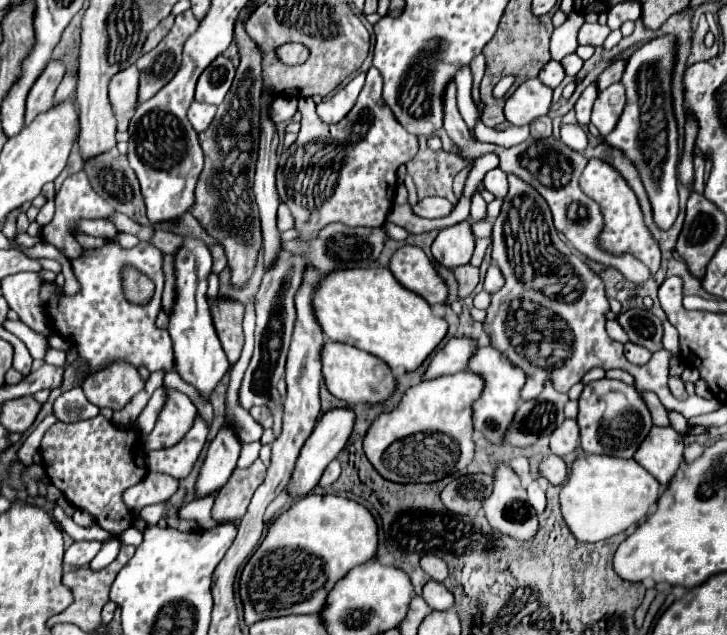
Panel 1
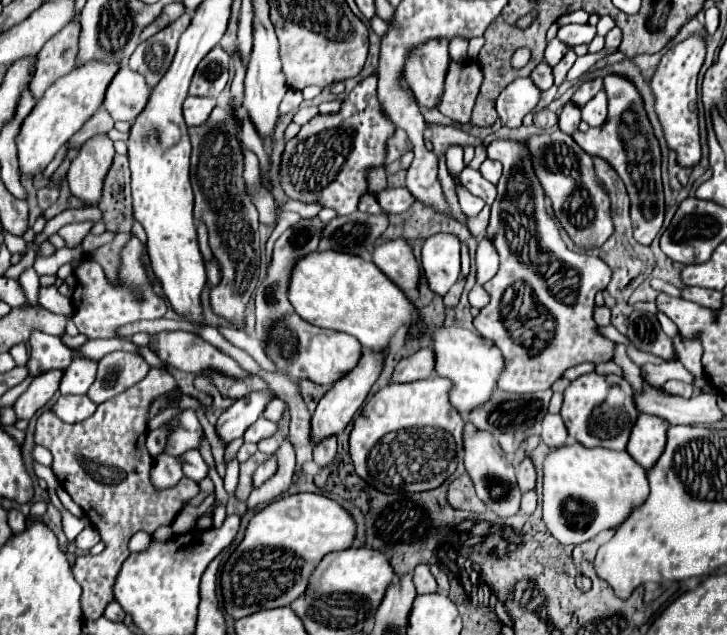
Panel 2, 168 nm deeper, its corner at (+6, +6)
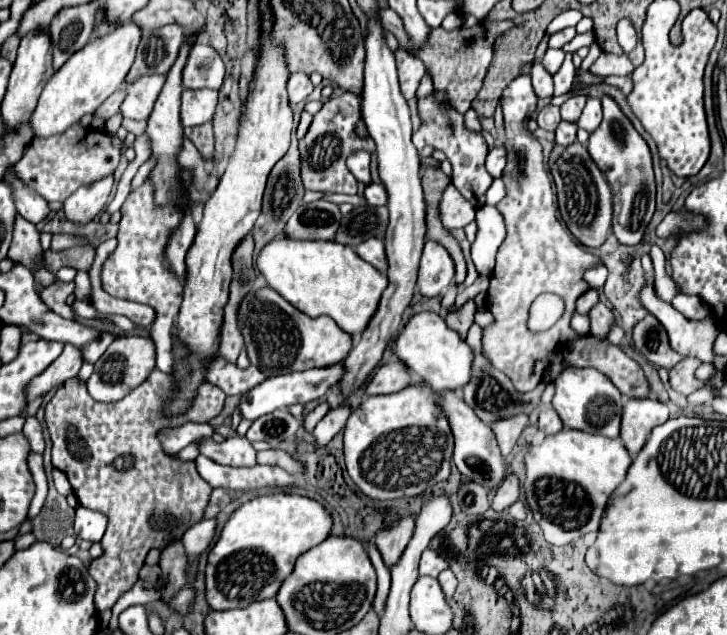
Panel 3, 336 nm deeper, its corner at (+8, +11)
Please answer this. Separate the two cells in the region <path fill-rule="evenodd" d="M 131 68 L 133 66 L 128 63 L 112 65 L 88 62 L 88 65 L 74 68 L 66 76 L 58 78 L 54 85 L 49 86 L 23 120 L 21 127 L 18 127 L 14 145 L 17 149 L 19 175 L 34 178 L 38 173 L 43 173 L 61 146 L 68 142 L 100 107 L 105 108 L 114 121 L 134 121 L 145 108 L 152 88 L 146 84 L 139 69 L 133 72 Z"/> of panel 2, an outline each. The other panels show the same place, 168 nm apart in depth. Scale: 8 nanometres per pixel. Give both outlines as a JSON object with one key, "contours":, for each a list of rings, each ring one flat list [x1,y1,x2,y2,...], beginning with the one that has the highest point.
{"contours":[[[88,62,88,65,74,68,66,76,58,78,54,85,49,86,43,97,36,101,31,113,23,120,21,127,18,127,14,145,17,149,19,175,34,178,38,173,43,173,61,146,101,107,105,91,119,67,120,65,104,62]],[[123,64,109,83,102,108,105,108,114,121,134,121,145,108,150,96,150,86,139,69,131,70,131,64]]]}

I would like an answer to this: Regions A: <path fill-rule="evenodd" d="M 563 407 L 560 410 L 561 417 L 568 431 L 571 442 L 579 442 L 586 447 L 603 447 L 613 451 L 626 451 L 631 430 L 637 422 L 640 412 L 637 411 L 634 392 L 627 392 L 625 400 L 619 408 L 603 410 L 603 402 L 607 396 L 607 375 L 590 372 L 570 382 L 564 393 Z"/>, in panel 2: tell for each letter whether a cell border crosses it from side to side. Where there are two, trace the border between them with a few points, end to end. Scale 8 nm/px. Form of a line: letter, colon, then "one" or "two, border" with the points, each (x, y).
A: one

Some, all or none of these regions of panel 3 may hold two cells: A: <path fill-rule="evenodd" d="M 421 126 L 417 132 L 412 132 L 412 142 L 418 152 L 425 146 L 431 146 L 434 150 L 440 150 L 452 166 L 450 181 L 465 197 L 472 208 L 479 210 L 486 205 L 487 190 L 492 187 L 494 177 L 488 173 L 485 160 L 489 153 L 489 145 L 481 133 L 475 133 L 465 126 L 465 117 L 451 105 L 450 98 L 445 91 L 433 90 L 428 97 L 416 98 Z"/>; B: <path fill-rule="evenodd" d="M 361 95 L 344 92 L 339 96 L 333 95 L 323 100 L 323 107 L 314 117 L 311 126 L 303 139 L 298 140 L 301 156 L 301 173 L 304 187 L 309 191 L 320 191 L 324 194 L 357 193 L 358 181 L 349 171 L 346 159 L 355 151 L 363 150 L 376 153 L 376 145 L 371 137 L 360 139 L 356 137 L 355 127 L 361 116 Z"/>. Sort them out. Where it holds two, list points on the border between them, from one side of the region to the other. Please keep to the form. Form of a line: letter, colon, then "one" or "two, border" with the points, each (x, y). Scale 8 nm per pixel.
A: one
B: one

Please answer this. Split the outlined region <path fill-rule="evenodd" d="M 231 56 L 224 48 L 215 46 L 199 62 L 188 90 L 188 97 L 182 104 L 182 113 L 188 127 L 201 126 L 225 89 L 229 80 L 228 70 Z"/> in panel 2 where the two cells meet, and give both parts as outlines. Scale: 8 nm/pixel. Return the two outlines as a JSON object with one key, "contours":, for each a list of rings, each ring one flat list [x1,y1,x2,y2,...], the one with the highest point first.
{"contours":[[[215,46,199,62,190,83,188,95,218,99,229,80,231,56,224,48]],[[188,95,182,104,182,113,187,126,201,126,209,118,216,104,217,101,214,98]]]}

